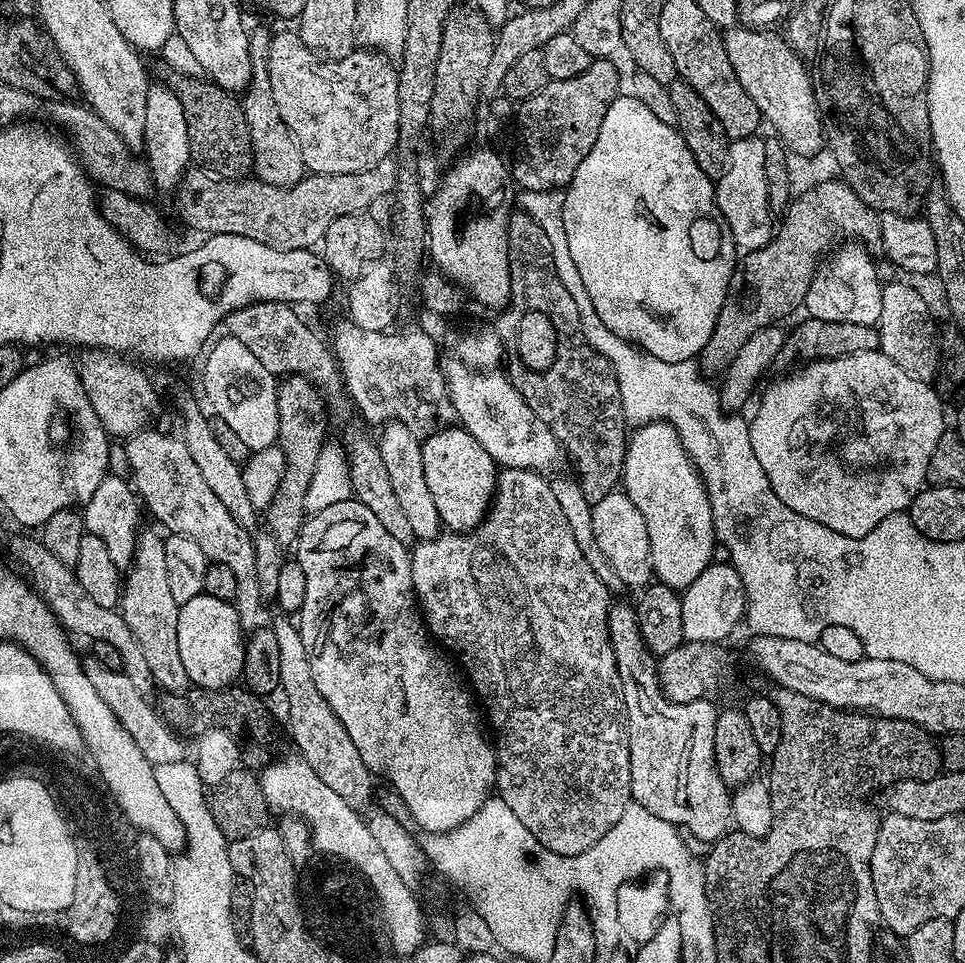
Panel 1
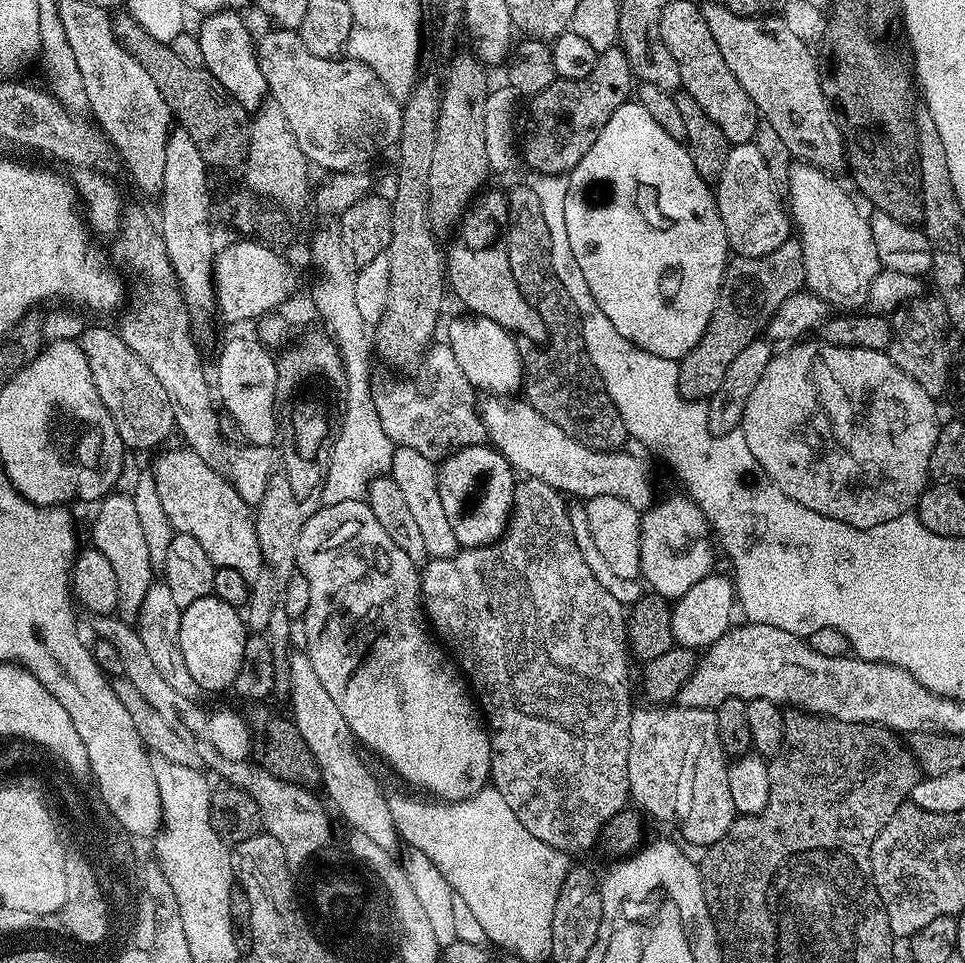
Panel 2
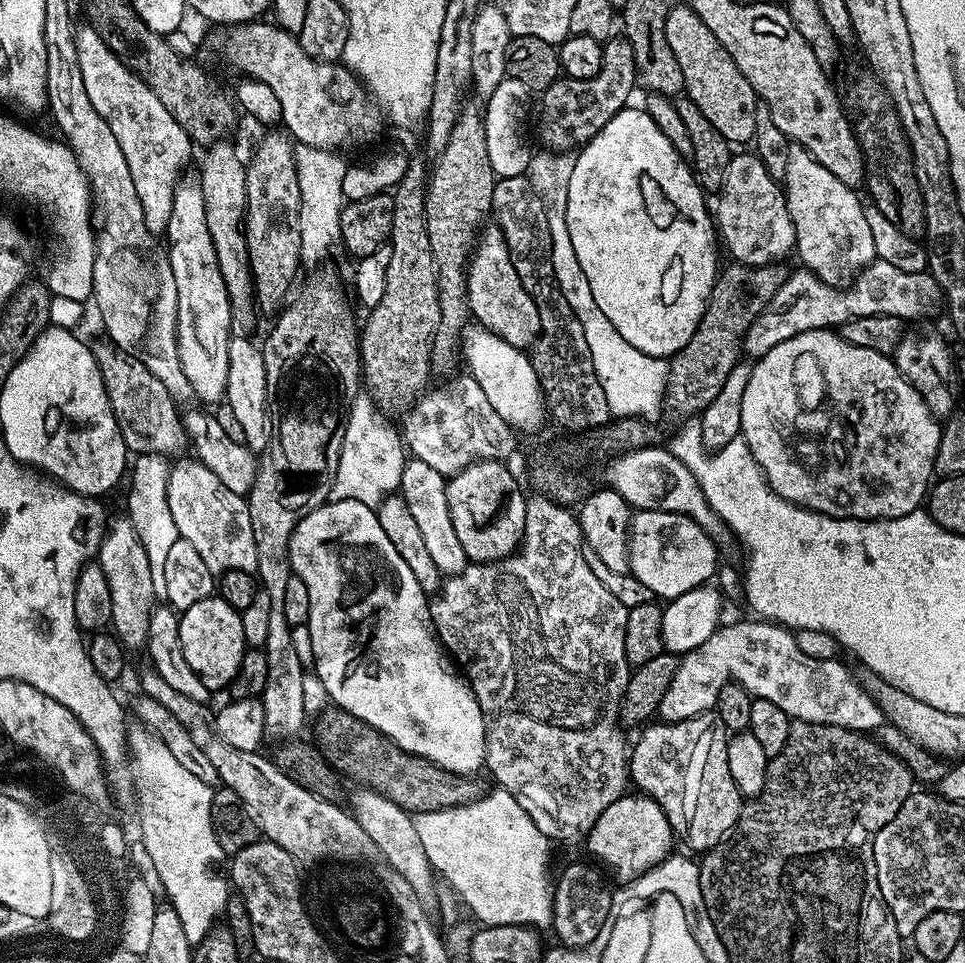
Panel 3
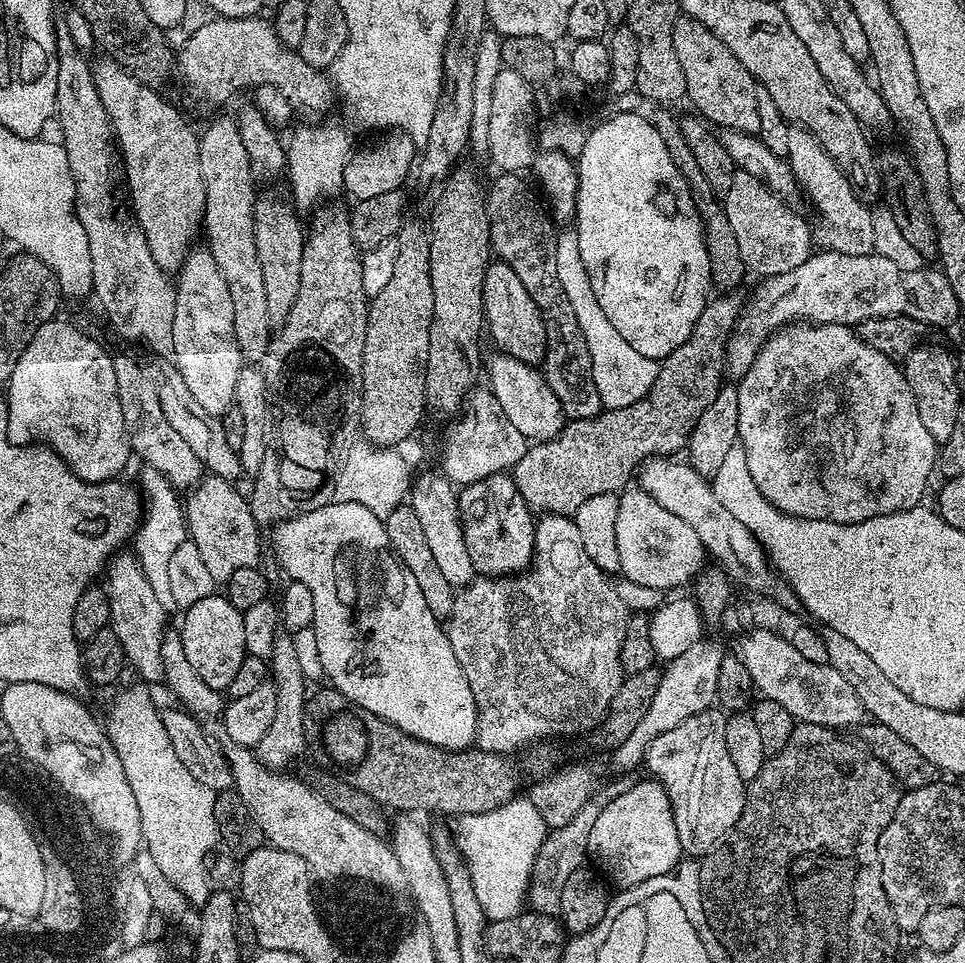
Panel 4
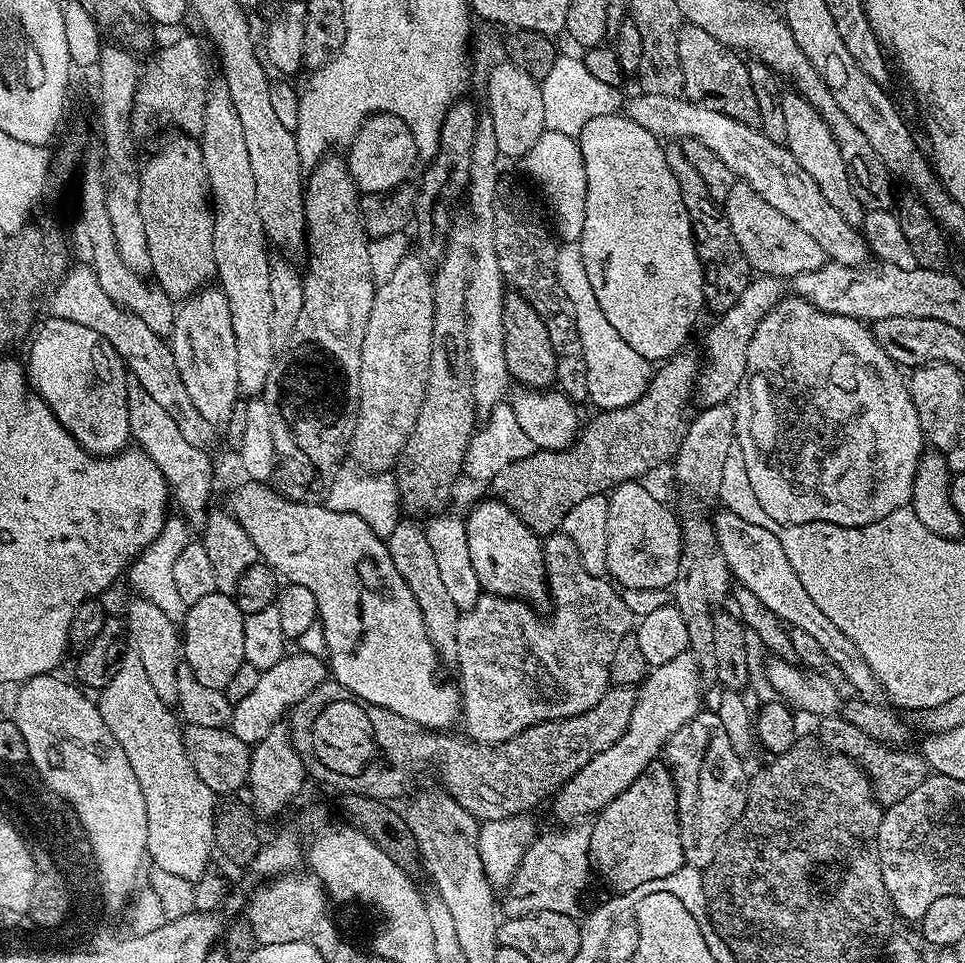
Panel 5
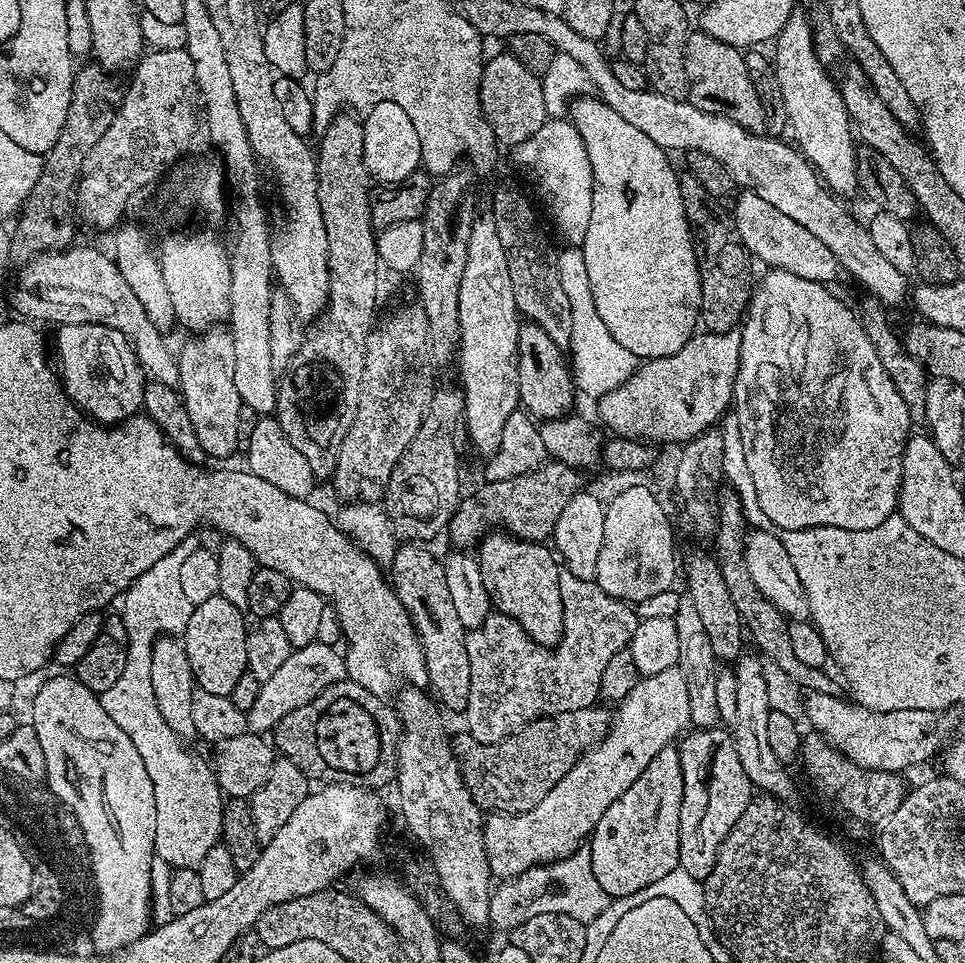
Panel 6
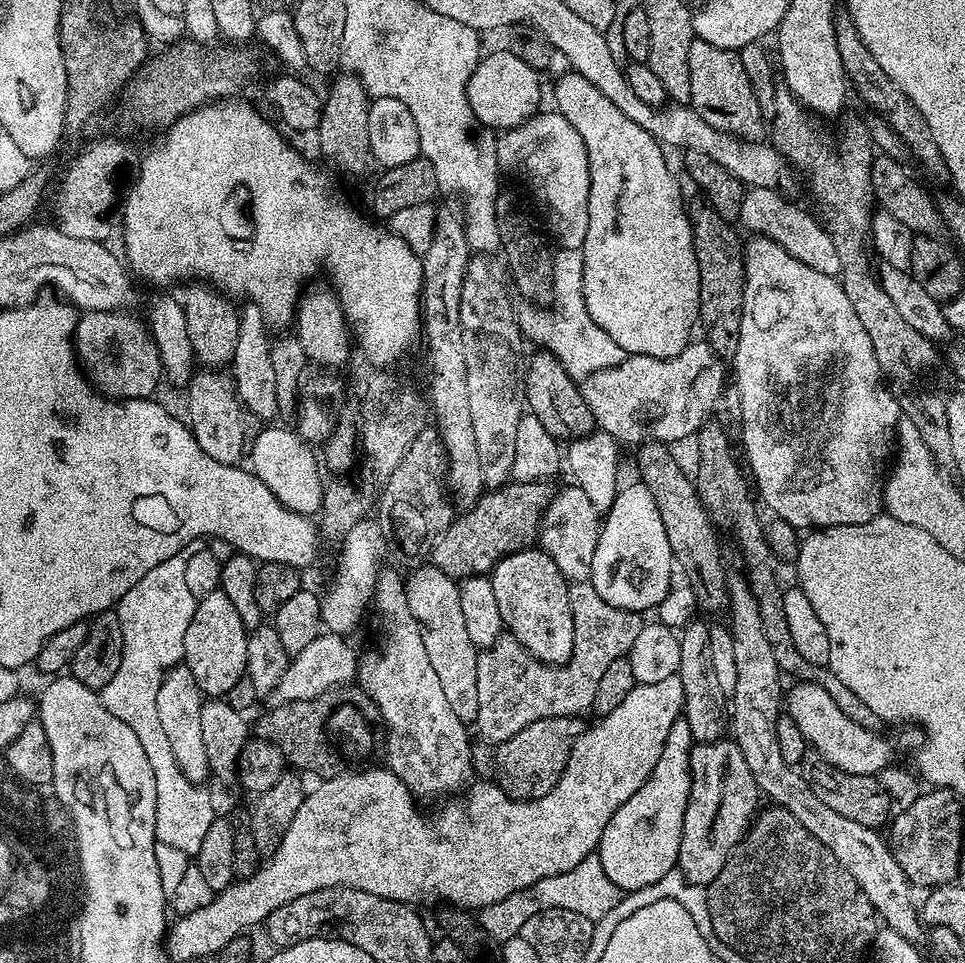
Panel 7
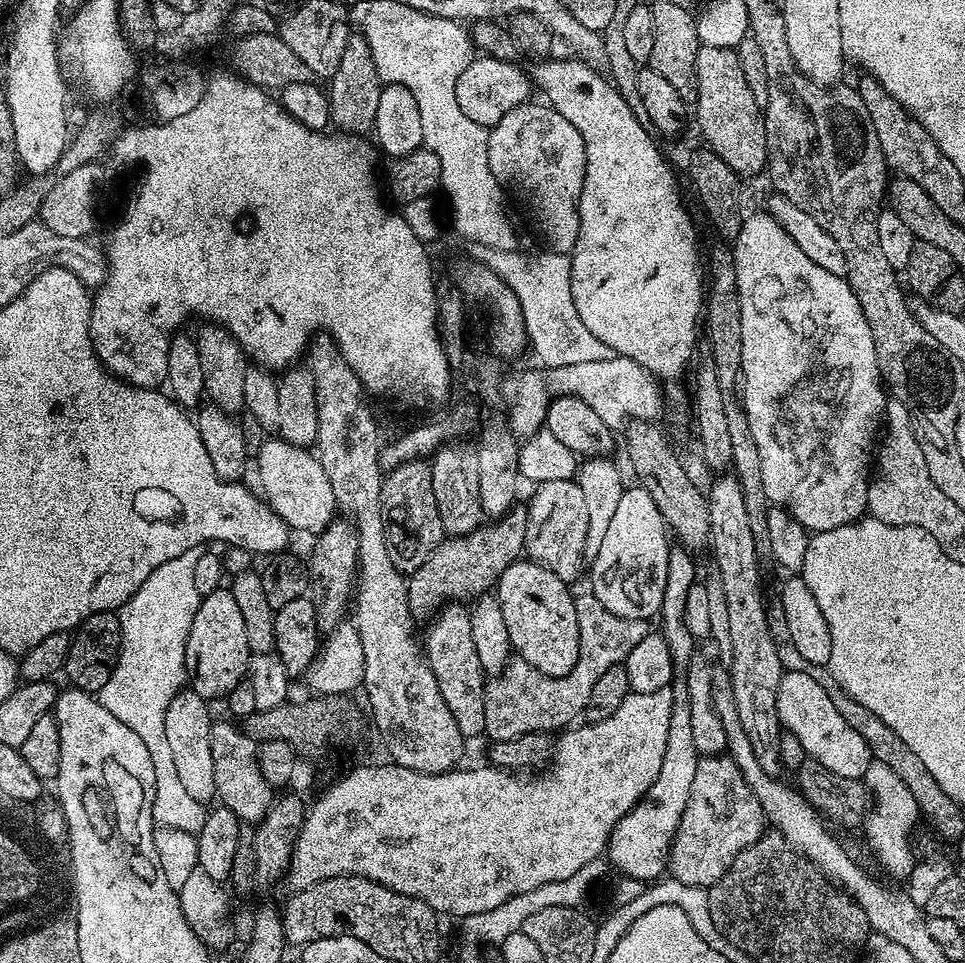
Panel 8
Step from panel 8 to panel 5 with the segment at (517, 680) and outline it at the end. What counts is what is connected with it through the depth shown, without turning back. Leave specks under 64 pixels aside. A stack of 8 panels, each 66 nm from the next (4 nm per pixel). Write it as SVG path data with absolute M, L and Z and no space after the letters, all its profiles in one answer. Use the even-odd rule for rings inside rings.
M553 534L543 541L543 545L544 565L548 569L550 600L553 605L556 603L552 617L545 624L536 617L537 609L533 605L523 600L513 600L506 596L493 596L491 594L481 595L480 601L473 608L467 609L458 622L458 654L455 661L458 665L460 664L460 684L458 683L458 688L462 693L463 731L473 740L483 744L501 744L503 740L517 736L522 729L534 726L543 720L564 720L567 716L582 714L586 710L598 706L598 702L607 694L610 687L610 661L614 659L614 650L618 650L618 642L622 642L622 638L629 636L634 628L634 617L630 609L626 607L623 595L605 577L590 574L582 566L578 546L574 546L574 542L569 536Z

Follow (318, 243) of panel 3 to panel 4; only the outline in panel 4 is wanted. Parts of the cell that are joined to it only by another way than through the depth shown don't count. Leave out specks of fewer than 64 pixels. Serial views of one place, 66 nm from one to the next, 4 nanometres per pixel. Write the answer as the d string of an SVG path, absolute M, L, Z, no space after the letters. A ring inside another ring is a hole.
M328 122L313 123L316 124L313 128L300 128L286 140L286 177L292 183L290 200L300 214L311 213L321 201L335 197L332 195L343 189L343 171L354 153L351 134L340 124L324 123Z

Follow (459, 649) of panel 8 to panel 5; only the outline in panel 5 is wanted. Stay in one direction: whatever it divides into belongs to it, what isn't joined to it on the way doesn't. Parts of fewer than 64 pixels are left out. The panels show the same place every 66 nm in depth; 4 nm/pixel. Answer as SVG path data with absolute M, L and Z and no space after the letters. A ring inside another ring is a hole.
M399 522L386 543L394 558L394 566L398 566L398 574L406 578L406 584L410 586L414 598L418 598L418 608L422 610L426 630L430 634L432 645L436 647L437 657L441 661L455 661L458 654L458 622L462 610L454 606L450 593L446 590L446 582L442 582L438 562L434 559L434 550L430 550L430 542L426 538L424 528L421 525Z

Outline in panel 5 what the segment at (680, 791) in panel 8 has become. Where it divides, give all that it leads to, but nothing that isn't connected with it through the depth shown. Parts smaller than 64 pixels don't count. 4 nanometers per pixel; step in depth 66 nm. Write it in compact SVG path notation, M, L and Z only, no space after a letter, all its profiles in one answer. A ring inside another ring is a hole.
M654 762L618 794L591 821L589 858L595 875L600 875L613 889L613 893L629 892L643 883L664 879L677 870L685 867L682 854L682 838L678 822L678 806L676 805L676 787L672 781L672 771L667 763Z

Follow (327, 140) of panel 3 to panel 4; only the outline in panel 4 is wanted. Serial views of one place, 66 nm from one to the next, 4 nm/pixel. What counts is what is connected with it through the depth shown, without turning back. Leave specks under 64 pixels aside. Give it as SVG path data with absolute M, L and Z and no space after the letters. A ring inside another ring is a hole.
M259 15L243 16L242 18L211 18L201 28L192 28L188 33L188 41L177 51L176 74L183 84L188 87L188 92L196 100L208 104L211 100L224 100L235 88L255 86L257 84L269 84L286 97L290 102L293 113L304 116L316 116L312 118L324 118L334 104L334 89L331 79L321 69L310 66L300 57L299 51L288 48L279 40L273 25L269 21L261 20Z

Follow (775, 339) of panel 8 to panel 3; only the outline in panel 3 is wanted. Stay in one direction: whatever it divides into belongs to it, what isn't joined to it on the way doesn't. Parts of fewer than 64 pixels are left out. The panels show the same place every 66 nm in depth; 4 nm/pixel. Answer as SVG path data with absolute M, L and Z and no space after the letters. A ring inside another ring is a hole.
M819 328L818 330L806 330L802 334L794 334L794 338L786 338L786 342L778 342L778 346L770 349L766 355L759 357L752 364L752 374L750 382L746 384L746 394L742 394L742 422L740 423L740 435L744 437L746 446L749 447L750 454L753 455L754 462L768 480L769 486L774 489L782 498L786 498L790 503L796 504L800 508L808 508L811 512L821 512L827 516L837 516L839 520L889 520L890 518L902 518L906 514L917 511L925 503L926 497L930 491L930 485L934 480L936 472L936 455L938 454L938 442L940 441L941 421L933 415L926 406L922 394L910 386L910 382L898 370L895 359L892 356L884 356L878 350L866 350L866 346L854 346L846 342L840 336L839 331L830 328Z

